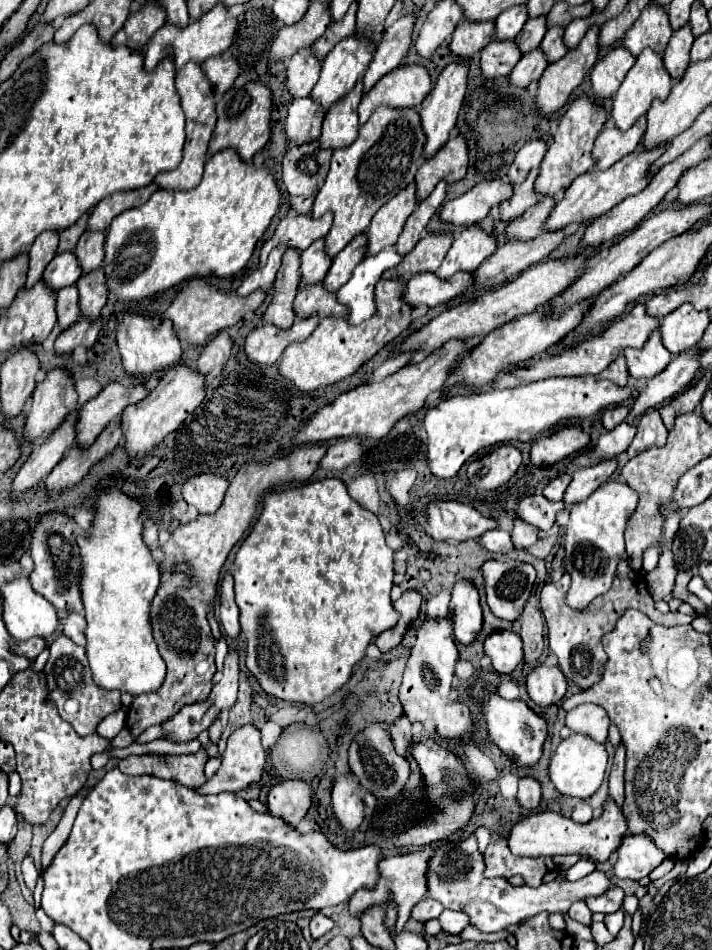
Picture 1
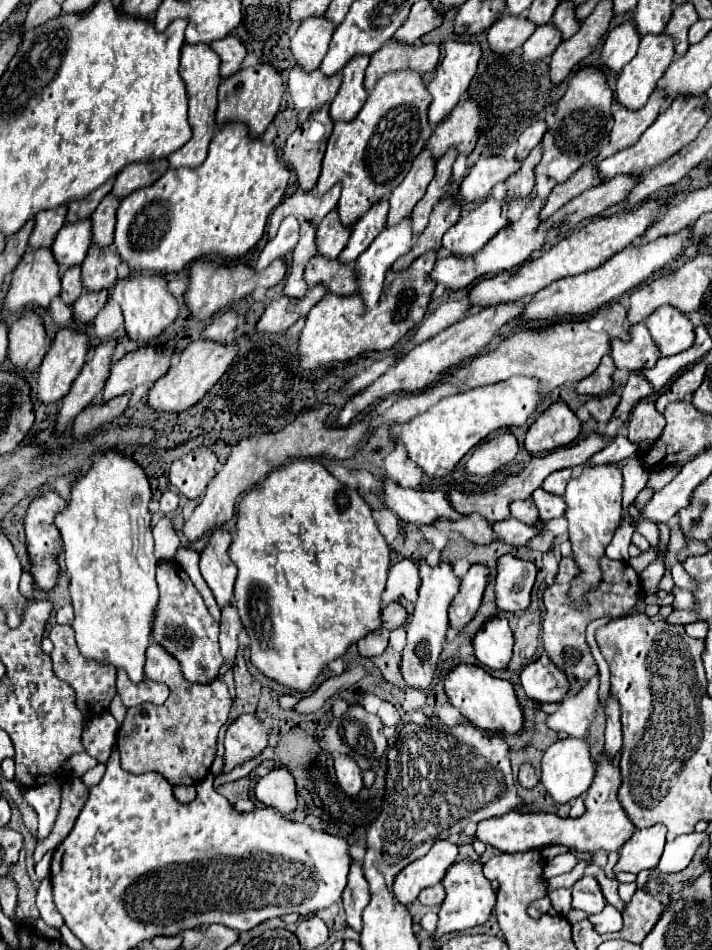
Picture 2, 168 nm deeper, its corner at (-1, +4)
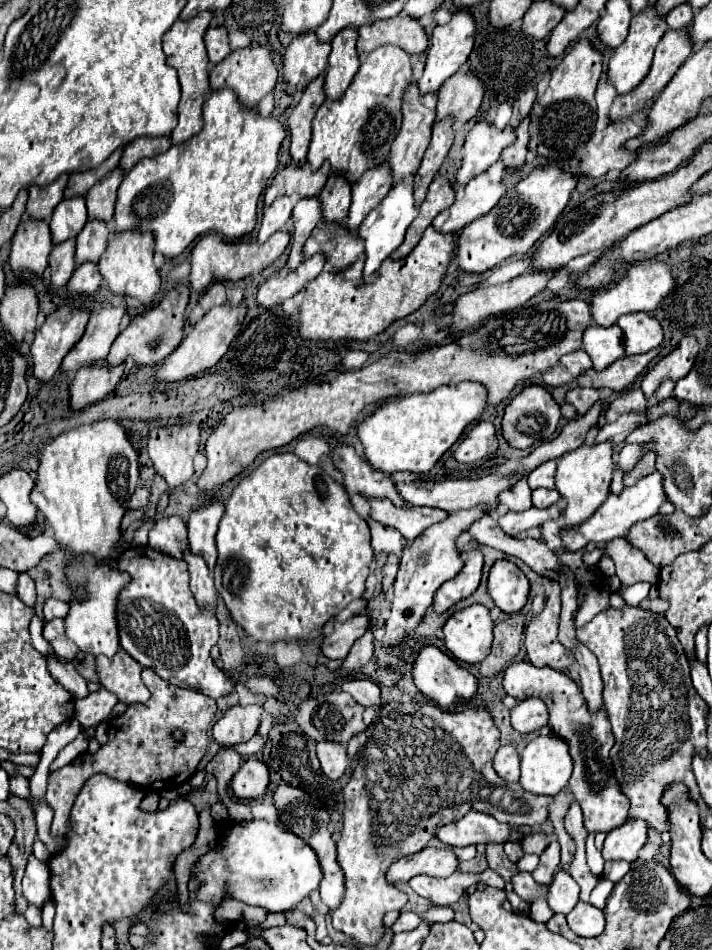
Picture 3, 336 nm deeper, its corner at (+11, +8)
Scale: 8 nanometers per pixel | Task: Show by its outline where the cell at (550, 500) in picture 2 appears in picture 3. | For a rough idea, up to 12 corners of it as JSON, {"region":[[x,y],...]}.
{"region":[[533,490],[533,506],[549,508],[559,502],[557,490]]}

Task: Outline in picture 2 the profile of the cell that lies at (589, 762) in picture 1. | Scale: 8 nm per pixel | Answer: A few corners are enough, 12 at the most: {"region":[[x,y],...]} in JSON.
{"region":[[565,738],[541,758],[541,784],[559,804],[595,776],[587,740]]}

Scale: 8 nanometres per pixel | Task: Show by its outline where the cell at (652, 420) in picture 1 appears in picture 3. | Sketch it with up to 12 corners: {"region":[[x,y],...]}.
{"region":[[641,390],[621,392],[609,404],[605,420],[621,414],[645,412],[647,400]]}

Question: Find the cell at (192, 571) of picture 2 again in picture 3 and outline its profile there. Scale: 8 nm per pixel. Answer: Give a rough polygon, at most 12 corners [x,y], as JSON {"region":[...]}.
{"region":[[177,516],[157,520],[149,546],[185,560],[187,526]]}

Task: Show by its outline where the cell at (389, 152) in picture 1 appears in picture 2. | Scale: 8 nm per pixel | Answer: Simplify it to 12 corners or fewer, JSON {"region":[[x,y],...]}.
{"region":[[419,72],[377,80],[333,124],[315,192],[345,226],[405,178],[433,132]]}

